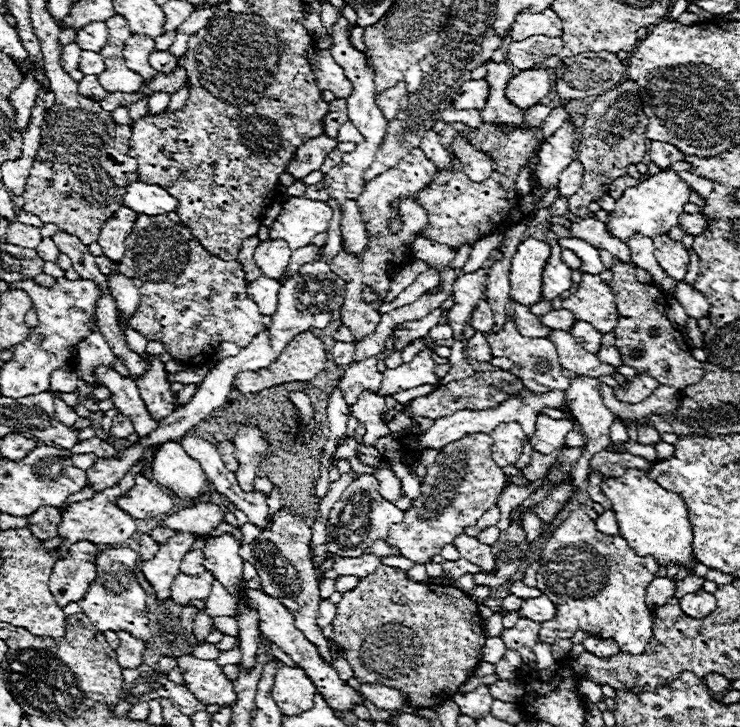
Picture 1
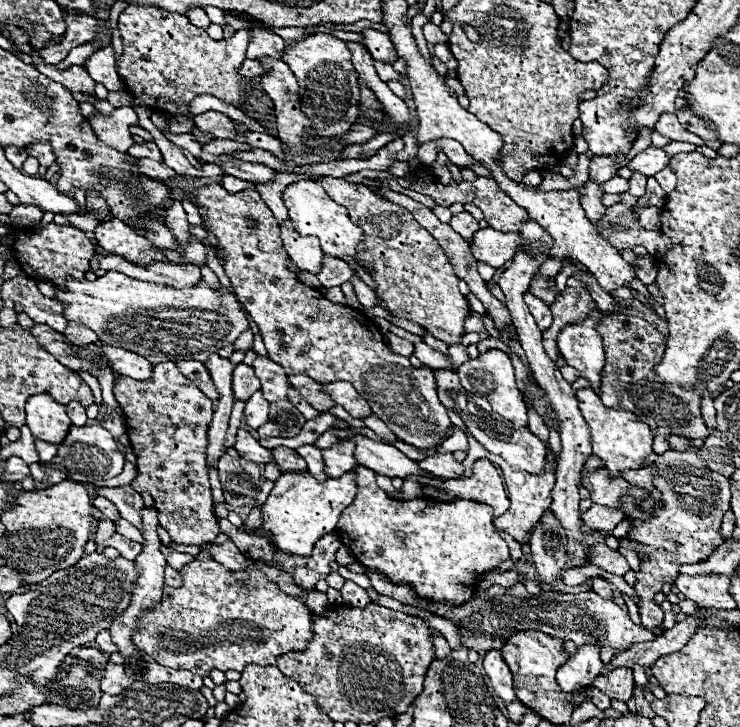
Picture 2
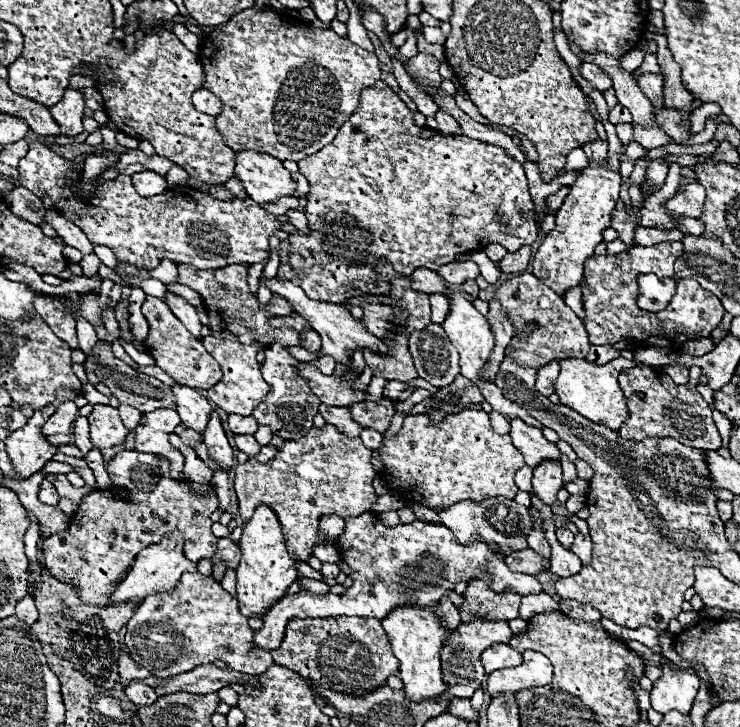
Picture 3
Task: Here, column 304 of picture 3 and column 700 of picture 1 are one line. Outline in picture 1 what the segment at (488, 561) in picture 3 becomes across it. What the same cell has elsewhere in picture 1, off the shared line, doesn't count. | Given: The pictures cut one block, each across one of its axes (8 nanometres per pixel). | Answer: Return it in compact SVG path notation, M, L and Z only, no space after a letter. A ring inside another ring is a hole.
M700 590L696 594L682 596L680 598L680 608L692 618L704 618L706 614L710 614L716 608L716 600L714 600L714 594Z

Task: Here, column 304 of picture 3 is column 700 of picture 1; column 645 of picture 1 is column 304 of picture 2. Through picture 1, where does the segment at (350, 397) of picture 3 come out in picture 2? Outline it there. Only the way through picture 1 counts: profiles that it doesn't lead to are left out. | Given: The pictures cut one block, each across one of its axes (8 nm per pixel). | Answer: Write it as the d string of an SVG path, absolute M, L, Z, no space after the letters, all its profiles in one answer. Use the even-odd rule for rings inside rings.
M208 184L194 188L194 192L178 192L186 194L188 200L198 206L200 214L206 218L206 226L216 236L220 244L218 258L224 262L224 272L230 278L238 300L258 324L258 330L268 350L268 358L278 362L286 370L286 374L306 374L320 384L336 380L346 380L354 384L362 398L368 400L372 412L380 420L384 420L400 440L416 448L436 448L442 440L446 440L452 422L446 414L446 408L438 400L432 370L428 366L416 368L410 364L408 358L392 352L390 346L384 342L378 326L364 312L326 300L318 290L302 284L296 272L288 270L288 254L280 242L280 226L256 190L228 194L220 184ZM250 220L254 222L254 226L248 226Z

